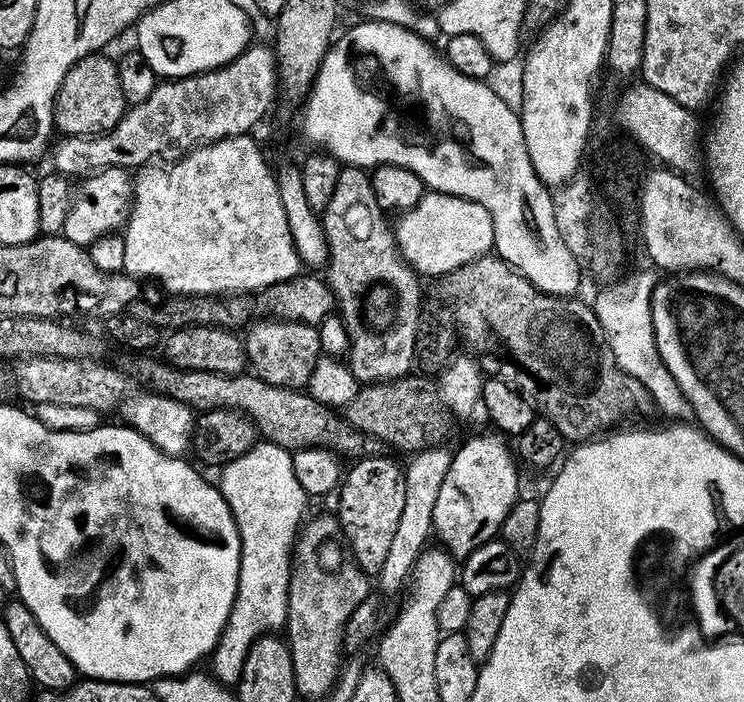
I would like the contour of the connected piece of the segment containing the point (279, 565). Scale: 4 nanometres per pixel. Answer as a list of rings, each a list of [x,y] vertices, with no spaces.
[[[257,442],[242,458],[234,458],[223,465],[224,472],[218,479],[218,487],[224,501],[230,506],[236,529],[240,535],[240,569],[238,570],[238,586],[232,613],[228,616],[228,624],[211,653],[211,675],[225,686],[235,686],[242,678],[242,666],[246,666],[246,654],[250,646],[260,636],[276,634],[288,622],[288,587],[292,577],[292,550],[296,537],[302,527],[300,515],[304,512],[306,493],[295,477],[293,453],[287,448],[267,442]]]

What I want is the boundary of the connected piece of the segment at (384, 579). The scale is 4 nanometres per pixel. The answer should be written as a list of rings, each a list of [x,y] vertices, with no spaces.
[[[442,446],[420,449],[409,459],[412,461],[404,468],[406,502],[402,506],[402,514],[398,517],[398,530],[394,530],[394,538],[390,542],[390,554],[386,554],[386,562],[382,562],[382,570],[378,574],[381,586],[389,588],[392,592],[398,591],[403,584],[405,587],[412,575],[412,567],[433,535],[435,499],[438,498],[439,487],[442,486],[452,461],[452,452],[440,447]]]

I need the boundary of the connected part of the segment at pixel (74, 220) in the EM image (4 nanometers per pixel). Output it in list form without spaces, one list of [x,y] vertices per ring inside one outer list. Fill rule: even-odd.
[[[107,168],[85,176],[79,181],[70,206],[70,214],[66,214],[66,226],[63,235],[79,248],[88,248],[96,239],[112,233],[119,233],[125,227],[132,213],[134,198],[134,176],[127,168]]]

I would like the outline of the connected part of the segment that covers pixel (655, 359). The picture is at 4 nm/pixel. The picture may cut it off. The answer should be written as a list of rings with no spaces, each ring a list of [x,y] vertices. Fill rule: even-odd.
[[[647,266],[635,272],[632,280],[624,277],[620,282],[600,291],[592,300],[595,316],[607,336],[608,345],[622,370],[642,382],[651,395],[655,409],[668,415],[669,419],[687,421],[693,417],[692,407],[674,382],[673,375],[666,370],[658,354],[656,336],[653,333],[652,294],[660,276],[659,269]]]

